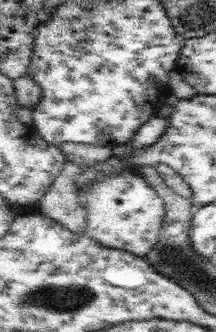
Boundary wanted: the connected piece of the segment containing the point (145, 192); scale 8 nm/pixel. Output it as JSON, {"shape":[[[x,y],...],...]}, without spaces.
{"shape":[[[128,169],[128,174],[108,175],[91,186],[88,197],[89,210],[87,234],[106,246],[129,250],[147,257],[159,242],[160,229],[166,217],[163,197],[148,182],[141,171]]]}

